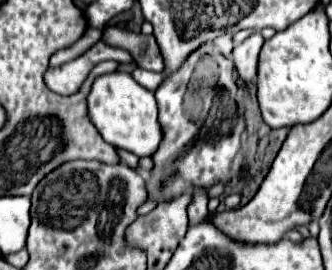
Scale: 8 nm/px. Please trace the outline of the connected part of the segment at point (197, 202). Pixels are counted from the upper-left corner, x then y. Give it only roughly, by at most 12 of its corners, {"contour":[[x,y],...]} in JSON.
{"contour":[[195,186],[189,212],[189,224],[203,222],[209,214],[207,188]]}

